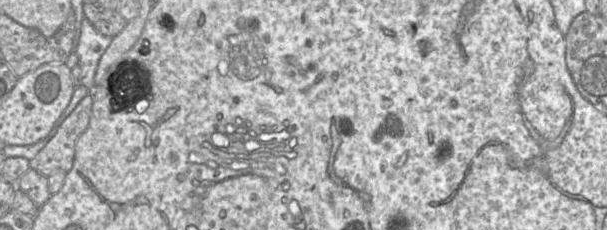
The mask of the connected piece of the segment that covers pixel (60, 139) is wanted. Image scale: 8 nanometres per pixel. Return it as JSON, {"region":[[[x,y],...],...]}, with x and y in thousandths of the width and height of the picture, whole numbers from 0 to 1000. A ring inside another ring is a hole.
{"region":[[[140,417],[76,635],[48,700],[49,730],[76,770],[100,739],[114,748],[122,709],[125,622],[147,548],[152,465],[152,417]]]}

